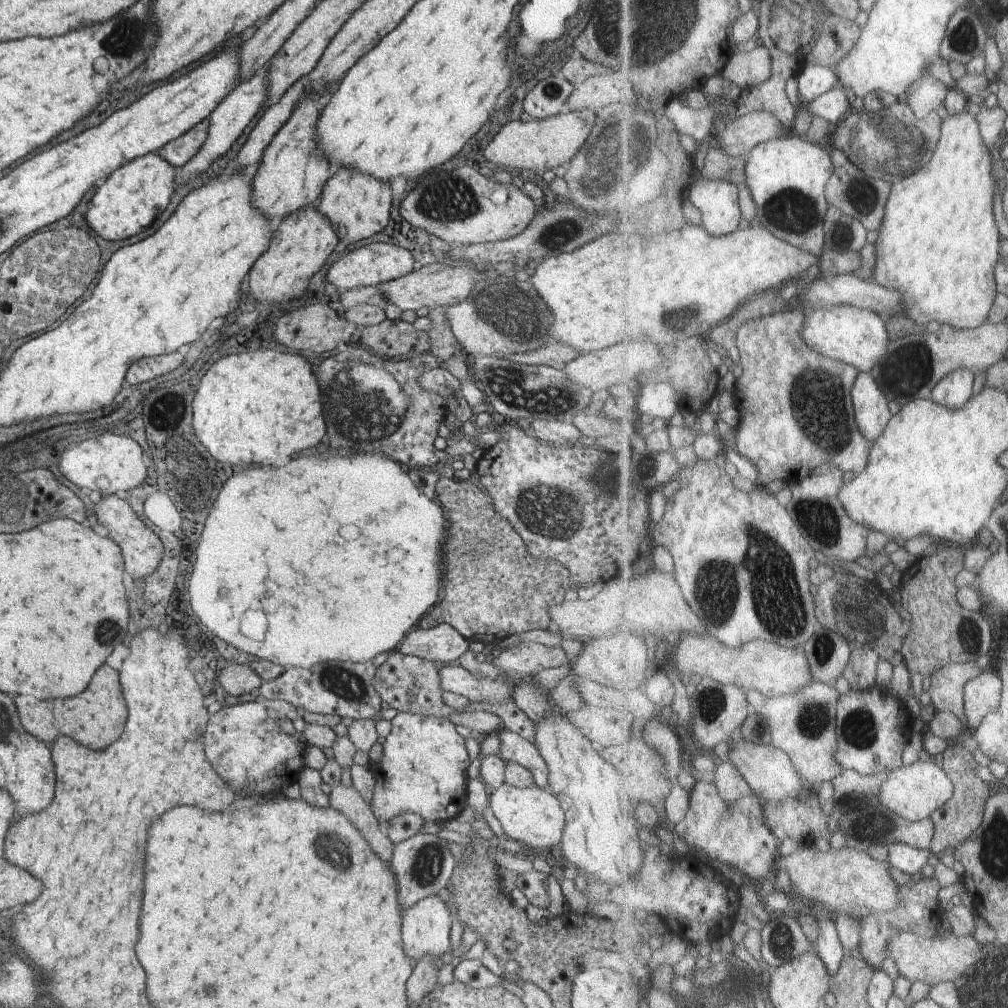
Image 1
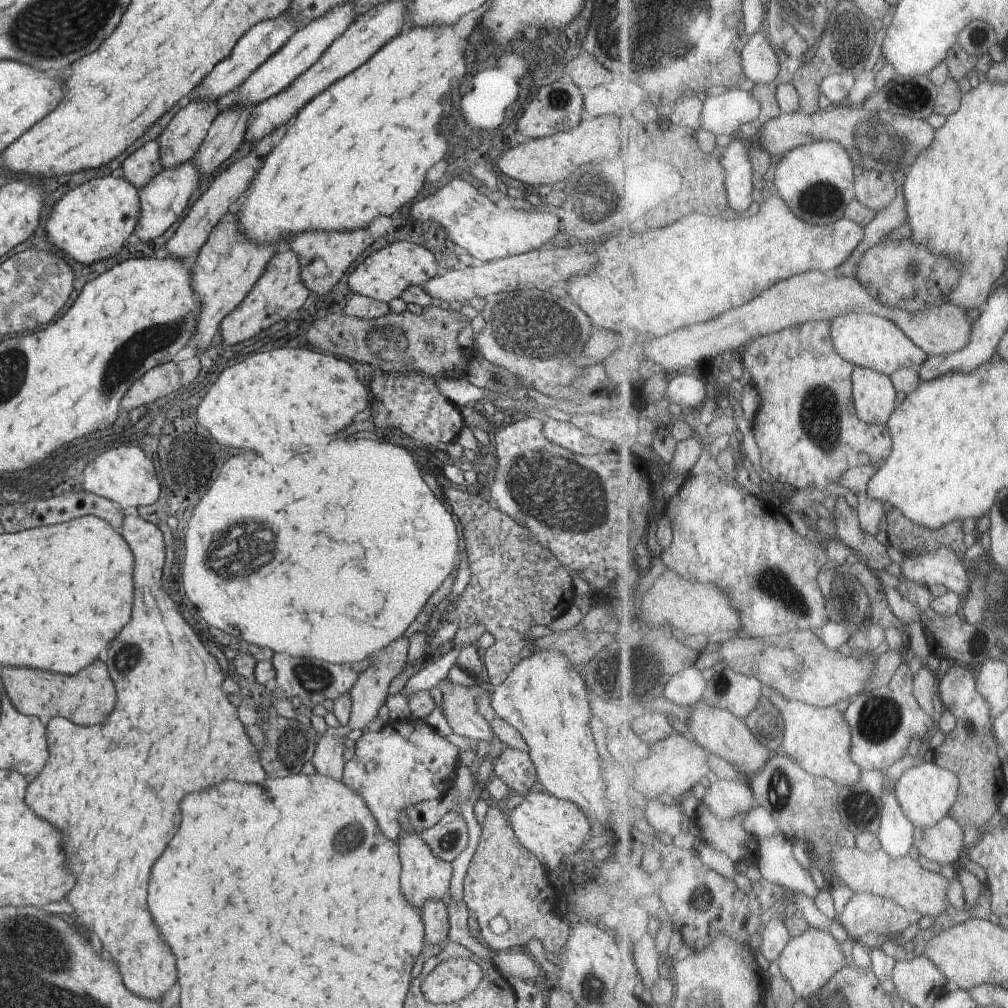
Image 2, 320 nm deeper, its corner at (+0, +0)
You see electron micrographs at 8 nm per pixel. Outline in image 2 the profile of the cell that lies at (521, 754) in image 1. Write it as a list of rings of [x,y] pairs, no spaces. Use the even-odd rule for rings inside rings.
[[[447,677],[438,682],[441,690],[442,701],[440,708],[452,732],[459,736],[465,736],[471,742],[490,742],[490,749],[487,756],[495,759],[505,749],[498,738],[491,735],[484,719],[475,709],[477,696],[485,692],[483,687],[462,687],[449,681]]]

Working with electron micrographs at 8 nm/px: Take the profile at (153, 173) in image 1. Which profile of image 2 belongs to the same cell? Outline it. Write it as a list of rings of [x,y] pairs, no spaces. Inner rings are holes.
[[[112,173],[106,177],[94,178],[85,182],[75,190],[65,192],[65,196],[59,198],[59,202],[49,210],[49,222],[45,220],[45,238],[52,246],[51,250],[62,252],[63,258],[75,260],[77,264],[91,264],[105,260],[124,246],[130,239],[135,223],[137,222],[139,205],[138,190],[123,180],[117,173]]]

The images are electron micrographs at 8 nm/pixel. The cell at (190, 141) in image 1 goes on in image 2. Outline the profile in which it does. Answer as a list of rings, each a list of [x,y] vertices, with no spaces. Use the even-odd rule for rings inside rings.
[[[153,140],[143,143],[133,153],[124,158],[116,173],[139,190],[160,171],[158,146]]]

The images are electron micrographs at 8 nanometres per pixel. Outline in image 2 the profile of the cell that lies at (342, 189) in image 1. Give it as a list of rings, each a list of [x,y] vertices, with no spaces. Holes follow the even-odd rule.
[[[359,229],[345,232],[324,233],[323,231],[307,231],[294,237],[286,243],[285,248],[291,249],[296,253],[299,263],[299,278],[305,285],[305,288],[315,296],[323,296],[327,294],[331,287],[339,282],[339,278],[349,272],[349,266],[353,264],[353,260],[372,243],[369,237],[368,229]],[[315,260],[323,260],[327,274],[325,276],[315,276],[315,272],[311,272],[315,268]],[[309,266],[309,272],[307,272]]]

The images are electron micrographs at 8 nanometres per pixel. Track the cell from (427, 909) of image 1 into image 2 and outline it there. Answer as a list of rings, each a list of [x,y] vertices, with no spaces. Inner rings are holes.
[[[413,831],[402,832],[396,840],[398,857],[400,860],[400,873],[398,885],[404,899],[418,909],[427,899],[441,900],[449,886],[451,878],[451,865],[437,858],[429,845],[421,838],[420,834]]]

